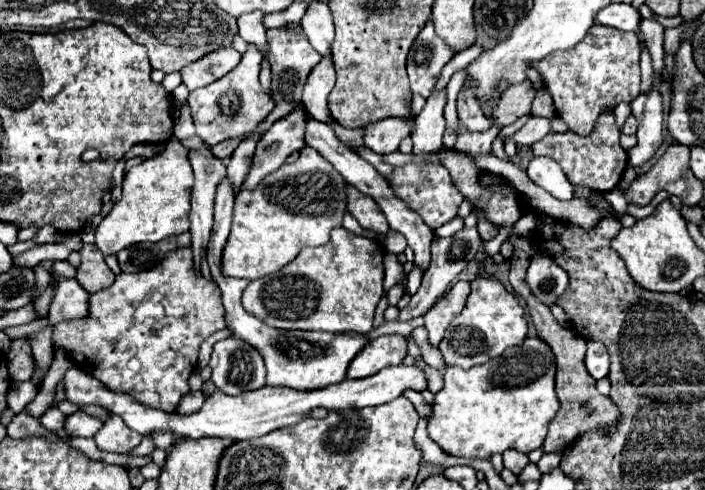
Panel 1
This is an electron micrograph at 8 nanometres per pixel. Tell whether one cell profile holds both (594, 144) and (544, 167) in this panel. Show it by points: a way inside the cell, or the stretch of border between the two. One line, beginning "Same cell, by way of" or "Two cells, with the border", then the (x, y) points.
Two cells, with the border (534, 157), (548, 157), (555, 160), (562, 167), (566, 178), (568, 178), (573, 186)

